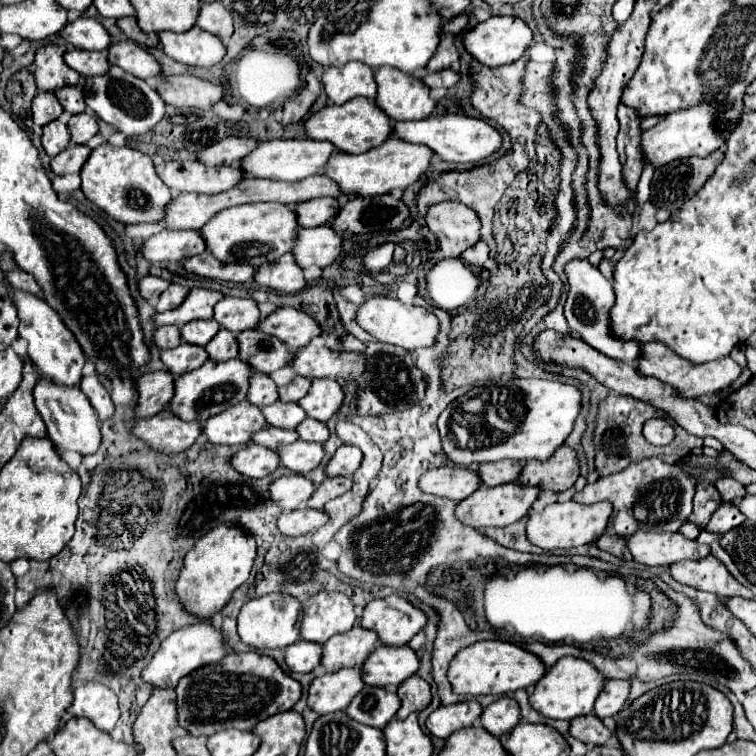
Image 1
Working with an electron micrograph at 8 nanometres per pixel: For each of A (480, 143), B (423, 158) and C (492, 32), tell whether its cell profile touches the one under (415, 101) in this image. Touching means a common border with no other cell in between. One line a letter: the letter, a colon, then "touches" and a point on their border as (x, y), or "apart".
A: touches (413, 120)
B: apart
C: apart

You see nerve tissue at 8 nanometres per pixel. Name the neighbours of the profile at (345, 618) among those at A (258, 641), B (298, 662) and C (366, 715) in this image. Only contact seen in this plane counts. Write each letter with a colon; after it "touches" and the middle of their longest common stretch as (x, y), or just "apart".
A: touches (301, 620)
B: touches (310, 641)
C: apart

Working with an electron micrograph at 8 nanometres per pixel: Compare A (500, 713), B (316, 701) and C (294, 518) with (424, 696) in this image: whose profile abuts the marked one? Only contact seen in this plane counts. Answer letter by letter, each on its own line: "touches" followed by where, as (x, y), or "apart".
A: apart
B: apart
C: apart

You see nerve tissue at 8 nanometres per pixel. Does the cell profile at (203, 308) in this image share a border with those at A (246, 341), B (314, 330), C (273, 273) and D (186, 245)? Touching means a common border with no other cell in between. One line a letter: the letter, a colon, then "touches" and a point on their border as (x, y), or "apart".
A: apart
B: apart
C: apart
D: apart

